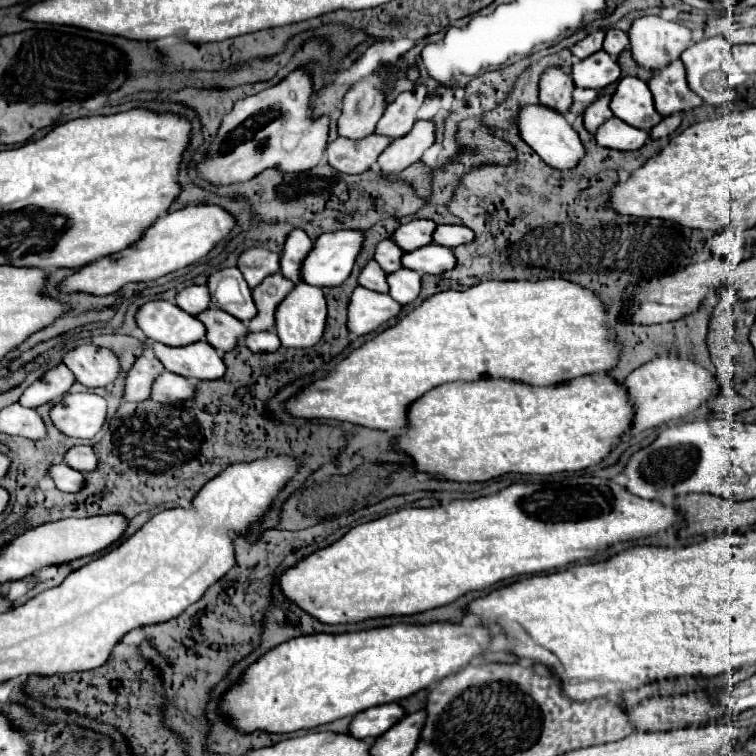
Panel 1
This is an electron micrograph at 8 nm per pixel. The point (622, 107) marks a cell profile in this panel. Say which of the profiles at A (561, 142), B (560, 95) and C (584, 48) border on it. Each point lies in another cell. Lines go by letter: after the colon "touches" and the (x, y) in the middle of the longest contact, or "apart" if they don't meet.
A: apart
B: apart
C: apart

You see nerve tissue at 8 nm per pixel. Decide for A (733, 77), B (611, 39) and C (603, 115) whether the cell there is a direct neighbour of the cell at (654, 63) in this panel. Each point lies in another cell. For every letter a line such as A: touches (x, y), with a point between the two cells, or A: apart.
A: touches (686, 49)
B: touches (628, 39)
C: apart

